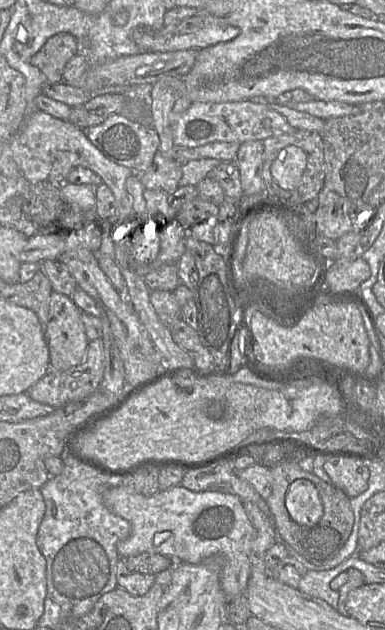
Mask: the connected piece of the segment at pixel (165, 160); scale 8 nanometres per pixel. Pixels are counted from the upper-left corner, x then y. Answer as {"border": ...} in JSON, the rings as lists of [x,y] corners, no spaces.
{"border":[[[157,151],[151,167],[140,174],[144,189],[173,193],[179,187],[181,165],[173,158]]]}

